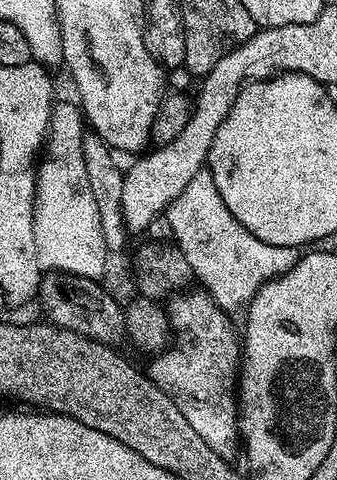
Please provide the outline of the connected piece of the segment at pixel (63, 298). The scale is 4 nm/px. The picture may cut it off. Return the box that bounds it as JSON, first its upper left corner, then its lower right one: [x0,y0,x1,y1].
[39,270,125,344]

